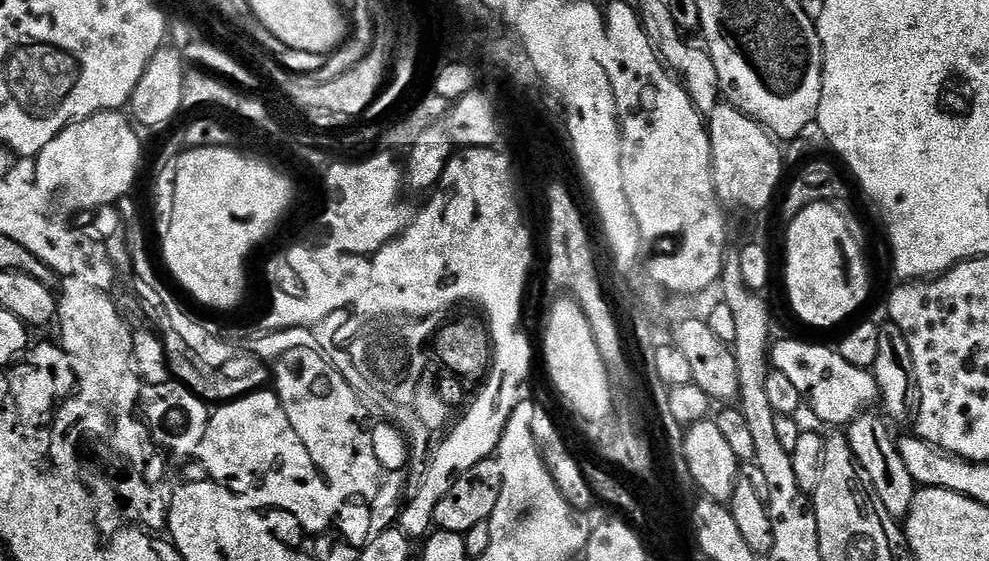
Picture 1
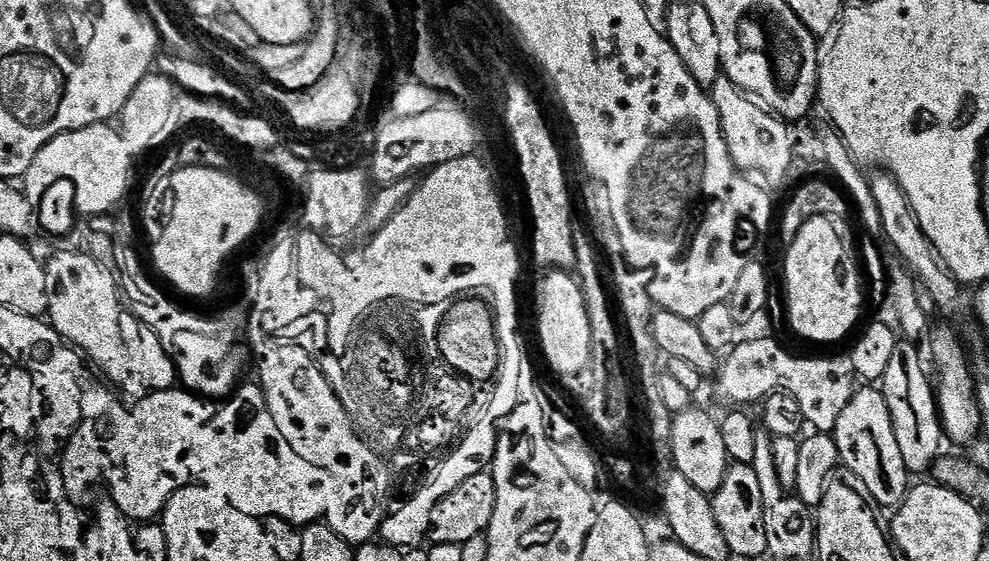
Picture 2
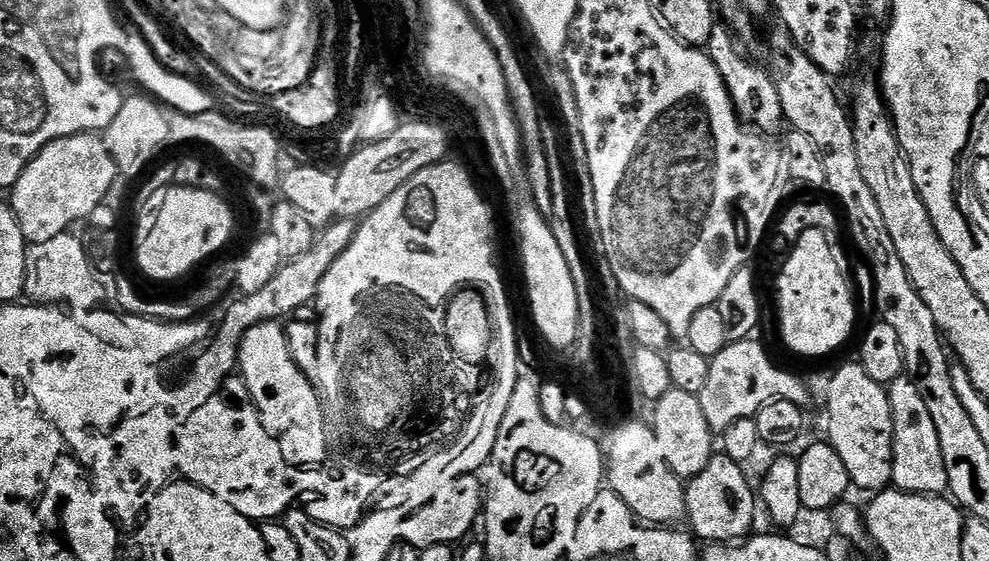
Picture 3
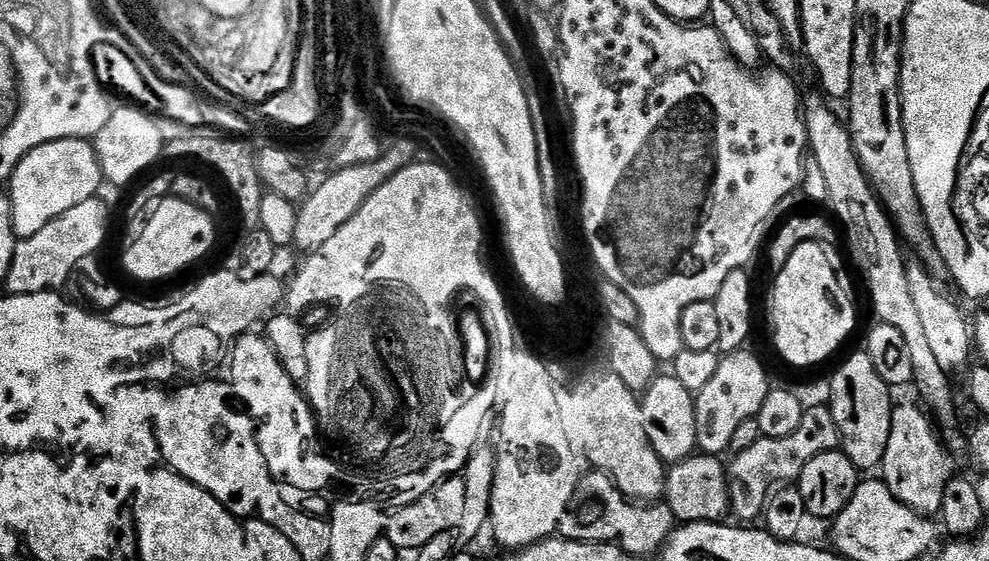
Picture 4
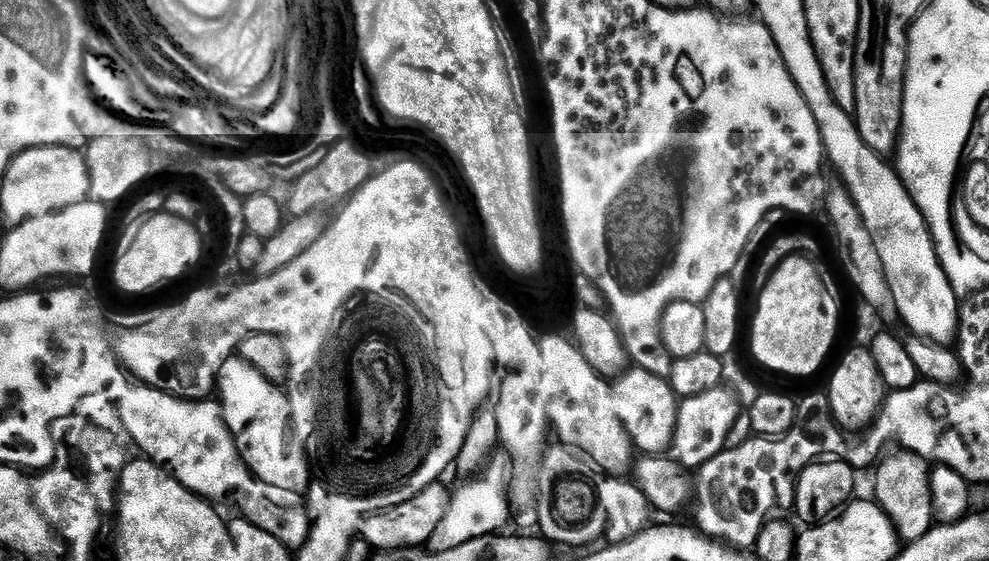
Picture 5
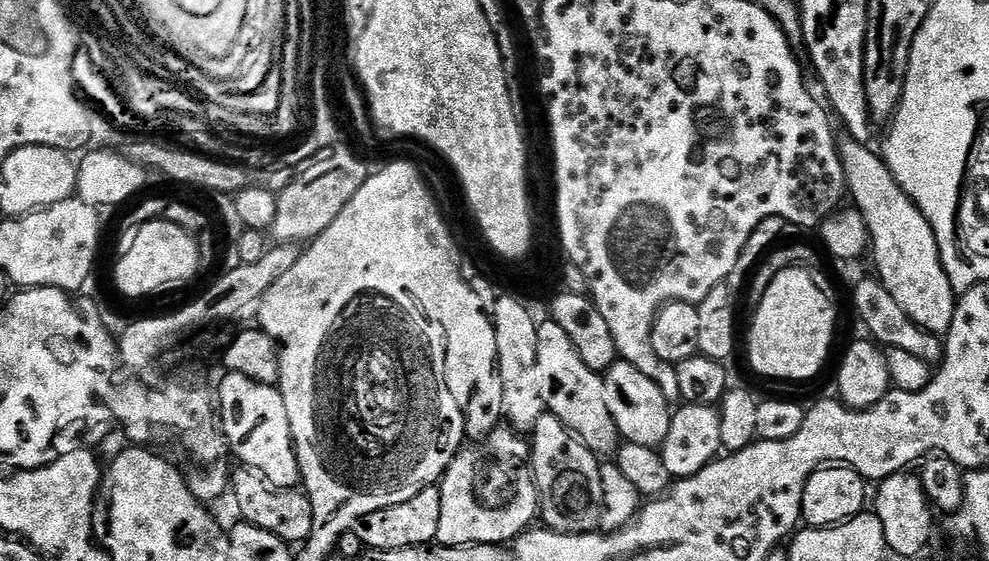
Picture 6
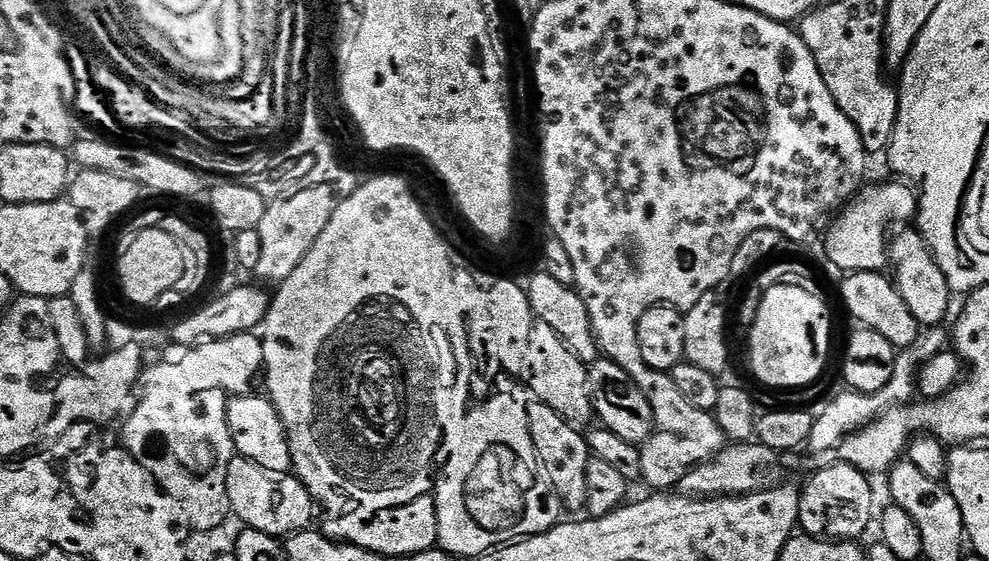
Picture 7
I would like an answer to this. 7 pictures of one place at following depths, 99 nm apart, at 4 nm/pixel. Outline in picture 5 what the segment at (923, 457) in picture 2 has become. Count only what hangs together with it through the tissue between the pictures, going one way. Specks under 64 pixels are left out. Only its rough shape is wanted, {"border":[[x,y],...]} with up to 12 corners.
{"border":[[885,455],[875,503],[911,542],[934,527],[932,468]]}

